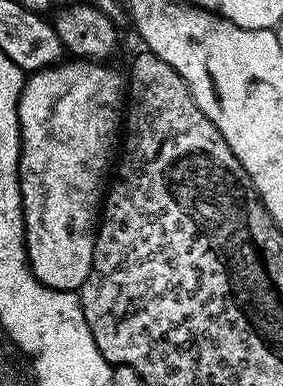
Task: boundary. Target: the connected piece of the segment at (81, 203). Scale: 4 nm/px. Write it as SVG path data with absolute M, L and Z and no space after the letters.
M66 59L57 65L50 65L47 69L36 70L22 83L22 94L18 104L18 122L22 140L22 154L18 160L18 182L22 196L22 214L26 224L26 258L30 261L30 269L34 272L35 279L42 285L47 285L49 289L81 290L84 279L88 279L88 271L92 271L94 238L100 220L100 210L104 204L104 194L108 189L108 174L111 172L112 162L116 157L116 146L120 141L120 126L124 121L124 77L123 75L121 77L116 70L109 69L110 67L109 64L93 59Z

